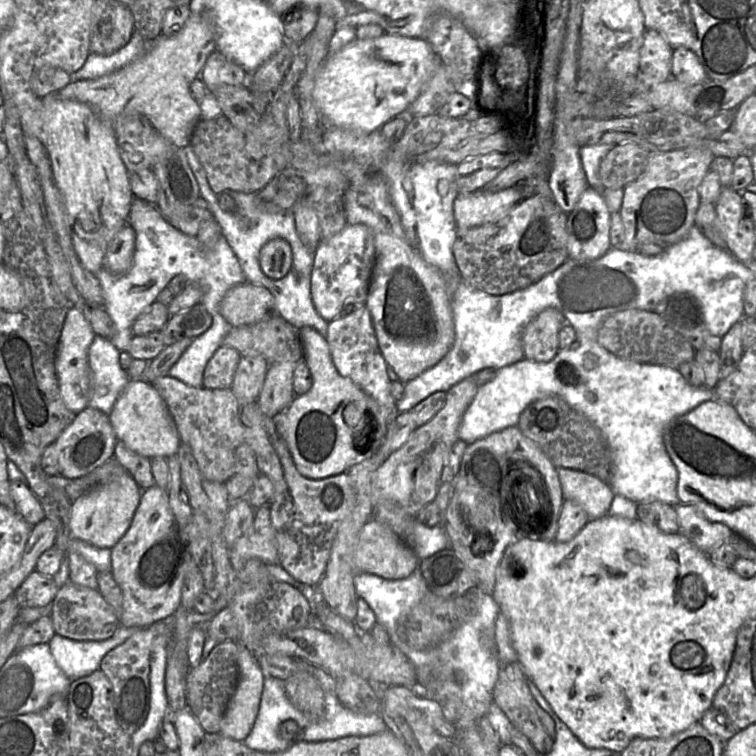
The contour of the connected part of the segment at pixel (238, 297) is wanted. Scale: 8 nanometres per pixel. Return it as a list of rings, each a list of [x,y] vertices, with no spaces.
[[[250,282],[230,288],[220,303],[220,313],[232,326],[254,324],[275,313],[273,294]]]

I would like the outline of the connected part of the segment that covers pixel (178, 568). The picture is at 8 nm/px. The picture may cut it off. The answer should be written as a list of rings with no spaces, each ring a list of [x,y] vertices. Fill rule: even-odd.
[[[153,485],[148,489],[143,490],[140,498],[139,505],[134,513],[131,525],[123,537],[118,541],[118,543],[111,549],[111,563],[112,569],[111,574],[119,585],[122,595],[123,595],[123,609],[122,613],[119,617],[119,624],[123,627],[136,627],[136,628],[146,628],[156,622],[160,622],[166,620],[173,616],[176,610],[181,605],[181,595],[182,595],[182,587],[185,574],[194,563],[192,554],[190,552],[189,541],[187,540],[187,535],[185,529],[191,523],[191,521],[186,526],[179,526],[173,516],[169,505],[169,497],[167,493],[167,489],[160,488],[157,485]]]

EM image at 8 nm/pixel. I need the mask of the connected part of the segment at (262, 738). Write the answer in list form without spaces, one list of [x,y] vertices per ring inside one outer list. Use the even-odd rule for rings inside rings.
[[[264,675],[263,689],[257,717],[244,744],[251,750],[275,753],[287,750],[291,741],[280,735],[282,722],[295,721],[301,729],[310,722],[304,712],[288,700],[284,680]]]

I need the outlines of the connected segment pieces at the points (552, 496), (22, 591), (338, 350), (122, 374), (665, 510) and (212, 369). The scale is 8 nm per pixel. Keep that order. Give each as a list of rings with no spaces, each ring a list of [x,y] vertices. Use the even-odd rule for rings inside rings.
[[[518,426],[507,427],[468,444],[461,458],[460,470],[450,487],[444,530],[450,547],[475,575],[476,588],[492,594],[497,566],[510,545],[537,536],[545,541],[555,540],[563,502],[558,468]],[[526,466],[541,474],[549,494],[549,508],[545,501],[541,514],[535,516],[527,514],[529,501],[537,490],[529,481]]]
[[[35,570],[16,589],[14,596],[21,608],[39,608],[51,604],[58,590],[52,577]]]
[[[366,305],[332,320],[325,336],[332,360],[343,377],[351,379],[361,390],[371,396],[386,411],[387,423],[393,422],[398,414],[397,400],[391,392],[392,381],[387,373],[387,363],[380,351],[372,316]]]
[[[95,335],[88,350],[92,384],[88,407],[109,414],[130,377],[119,362],[120,350],[110,340]]]
[[[654,500],[637,503],[637,519],[666,534],[678,532],[677,514],[670,504]]]
[[[221,345],[208,361],[203,375],[203,387],[209,389],[231,388],[241,355],[230,346]]]

